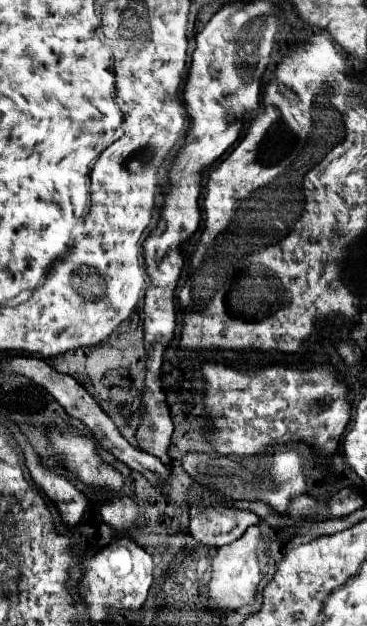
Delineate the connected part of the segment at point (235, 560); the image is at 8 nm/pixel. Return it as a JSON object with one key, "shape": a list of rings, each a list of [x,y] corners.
{"shape":[[[249,526],[239,540],[235,540],[227,546],[221,546],[217,550],[217,554],[213,558],[213,576],[209,580],[209,598],[215,600],[221,610],[237,610],[241,606],[253,604],[257,584],[261,580],[259,562],[257,562],[257,554],[255,554],[257,542],[259,542],[259,528]]]}

